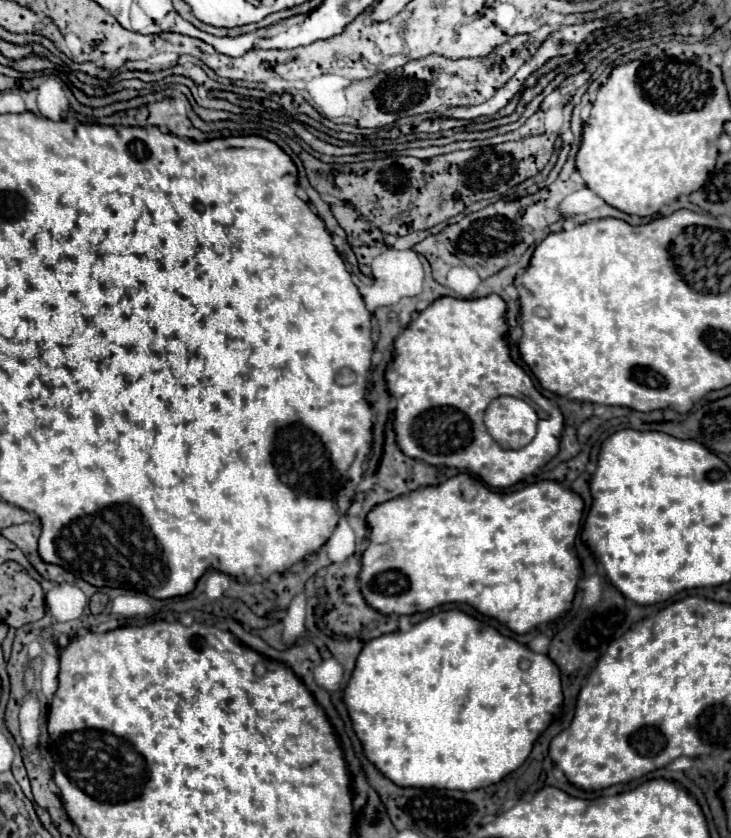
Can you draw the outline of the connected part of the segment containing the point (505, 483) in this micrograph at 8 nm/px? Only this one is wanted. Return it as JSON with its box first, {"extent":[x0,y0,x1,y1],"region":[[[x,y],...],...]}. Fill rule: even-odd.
{"extent":[386,294,564,488],"region":[[[492,294],[488,298],[478,300],[456,300],[456,298],[438,298],[424,312],[414,316],[408,328],[394,342],[394,362],[386,370],[388,390],[394,398],[398,398],[396,406],[396,438],[400,450],[410,456],[424,460],[434,466],[448,468],[466,468],[472,474],[480,476],[488,486],[494,488],[510,488],[534,474],[538,468],[548,464],[560,448],[560,434],[564,428],[564,418],[560,408],[552,406],[548,398],[544,398],[532,384],[530,376],[518,366],[510,356],[508,346],[508,322],[506,322],[506,302]],[[500,396],[522,398],[528,404],[538,406],[544,412],[544,418],[538,418],[536,436],[520,450],[504,450],[490,434],[484,424],[484,412],[488,404]]]}

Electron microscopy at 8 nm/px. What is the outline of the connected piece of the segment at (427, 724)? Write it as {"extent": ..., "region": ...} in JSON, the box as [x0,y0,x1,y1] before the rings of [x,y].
{"extent":[344,610,564,790],"region":[[[448,610],[432,614],[408,632],[398,630],[370,640],[356,660],[344,702],[350,718],[354,714],[354,730],[362,740],[364,754],[394,784],[478,790],[500,782],[524,764],[536,738],[558,716],[564,696],[560,670],[548,656],[502,636],[484,620],[462,610]]]}

